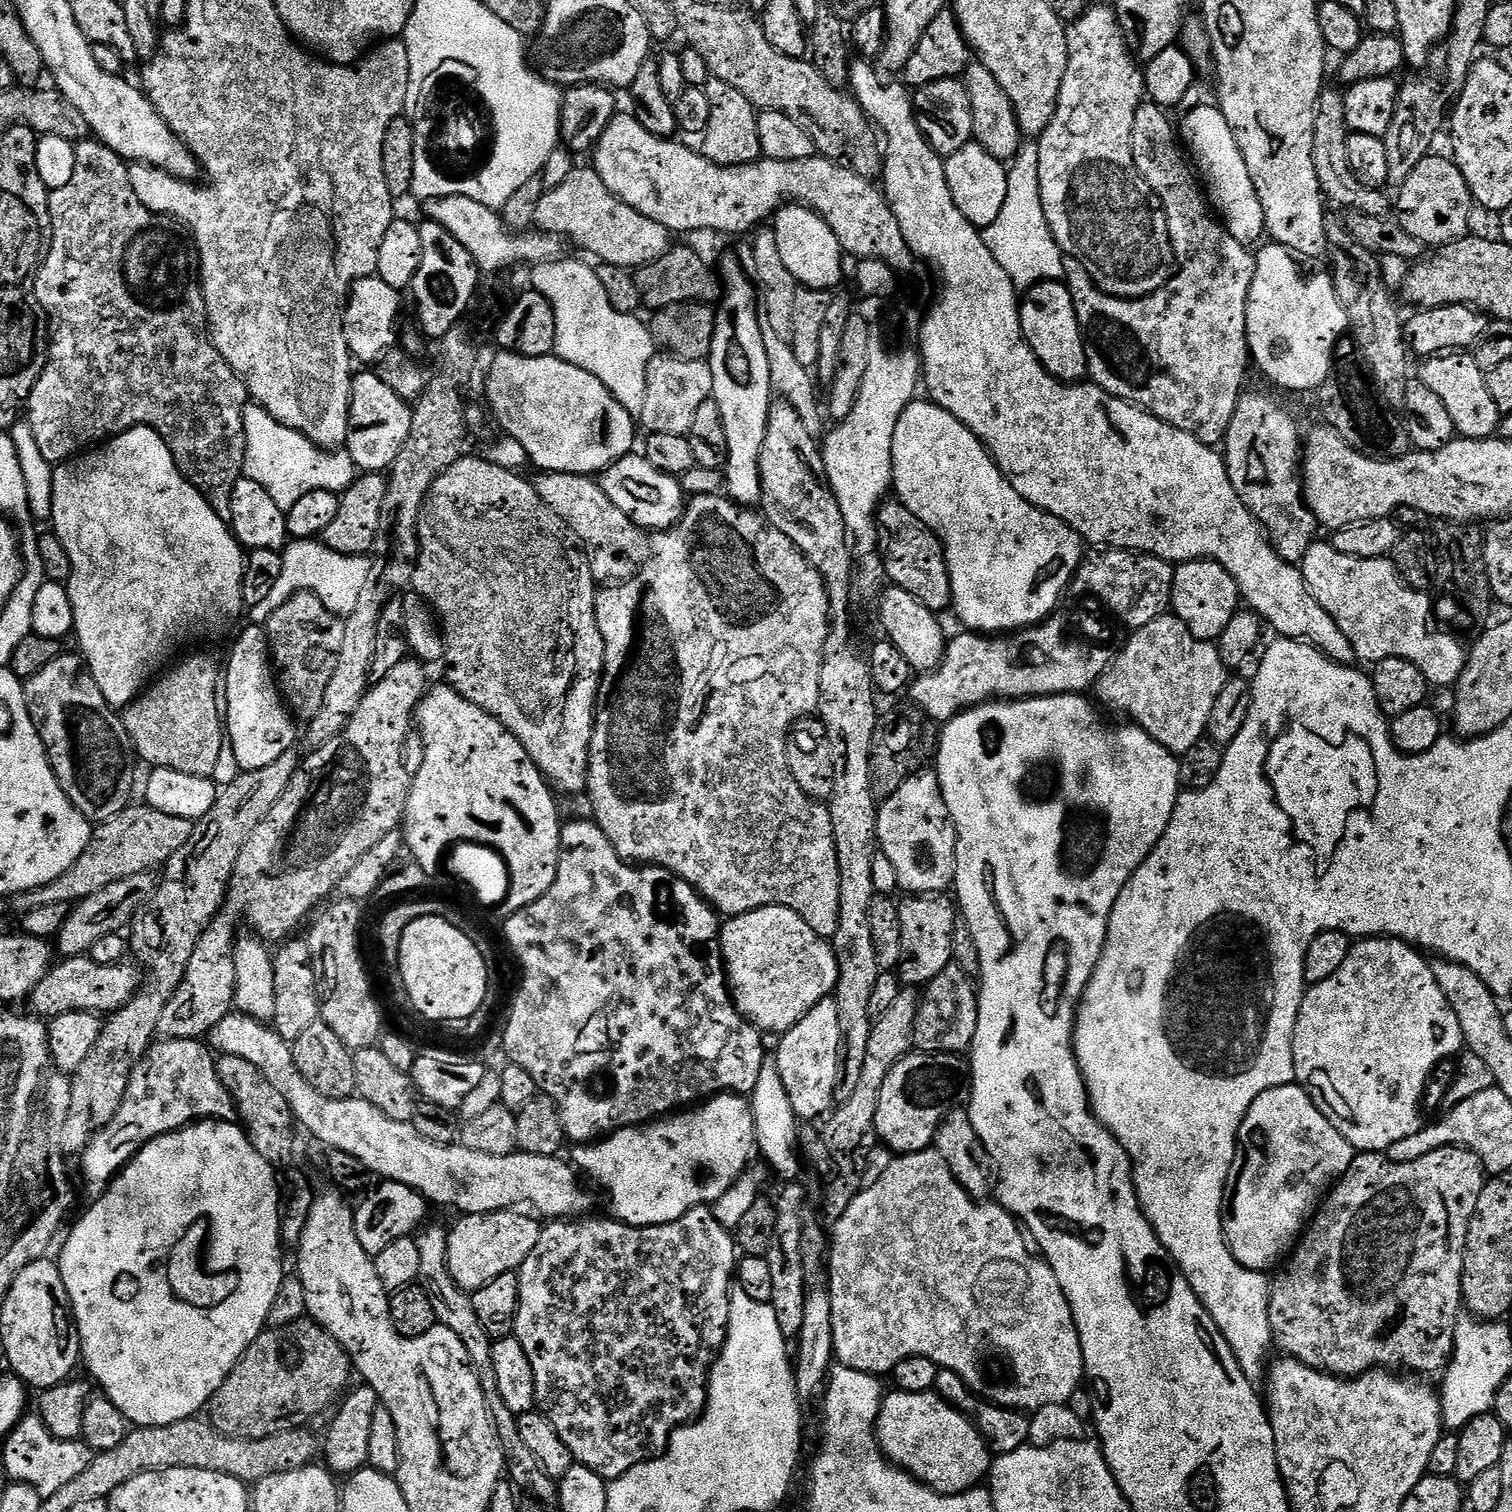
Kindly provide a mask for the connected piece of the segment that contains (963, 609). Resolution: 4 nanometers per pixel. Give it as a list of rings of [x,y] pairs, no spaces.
[[[920,399],[908,405],[908,408],[898,418],[898,426],[894,430],[892,488],[898,499],[912,513],[918,514],[918,518],[922,518],[924,525],[940,539],[940,545],[944,548],[944,557],[950,570],[954,613],[956,612],[957,618],[964,623],[965,629],[981,634],[1012,634],[1019,629],[1030,628],[1033,624],[1043,624],[1049,616],[1057,611],[1056,603],[1059,602],[1060,595],[1069,591],[1072,577],[1075,576],[1080,561],[1086,555],[1085,541],[1081,540],[1080,535],[1057,516],[1051,516],[1050,513],[1043,512],[1038,506],[1026,502],[1026,498],[1022,498],[1022,494],[1018,494],[1018,490],[1014,490],[1014,486],[1010,486],[1008,478],[1002,475],[1000,467],[992,461],[992,455],[984,447],[984,443],[965,424],[958,422],[958,418],[954,418],[954,414],[942,410],[937,404],[931,403],[927,399]]]

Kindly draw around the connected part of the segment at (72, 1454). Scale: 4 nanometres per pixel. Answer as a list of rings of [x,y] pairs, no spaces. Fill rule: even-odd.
[[[38,1414],[25,1415],[24,1419],[17,1424],[15,1430],[3,1441],[4,1468],[9,1481],[17,1484],[29,1484],[41,1498],[50,1494],[58,1494],[62,1486],[74,1482],[86,1466],[90,1466],[93,1451],[90,1445],[83,1439],[59,1440],[50,1434],[42,1418]]]

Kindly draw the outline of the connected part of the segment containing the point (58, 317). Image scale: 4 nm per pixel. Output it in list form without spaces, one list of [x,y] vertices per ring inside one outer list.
[[[98,139],[81,140],[76,144],[74,174],[70,182],[66,182],[66,186],[49,191],[52,245],[44,265],[36,275],[36,297],[44,315],[48,317],[48,361],[38,382],[34,382],[34,390],[26,405],[26,420],[28,416],[28,424],[32,427],[32,440],[48,466],[63,464],[73,456],[117,436],[119,432],[143,424],[153,428],[166,442],[174,462],[180,468],[180,473],[207,498],[212,509],[223,520],[230,521],[230,498],[234,486],[242,479],[246,458],[244,407],[250,402],[248,387],[244,385],[241,376],[228,365],[226,358],[218,354],[218,350],[212,345],[212,337],[208,335],[206,302],[200,285],[200,257],[188,229],[179,220],[173,220],[170,216],[163,216],[161,212],[152,212],[146,206],[142,206],[138,194],[134,194],[134,186],[130,186],[128,169],[126,161]]]

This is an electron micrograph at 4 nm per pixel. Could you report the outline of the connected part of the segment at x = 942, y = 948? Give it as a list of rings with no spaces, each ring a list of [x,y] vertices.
[[[908,894],[899,901],[898,922],[902,922],[902,958],[898,975],[901,985],[904,986],[927,986],[946,966],[953,963],[952,951],[956,948],[956,920],[958,924],[958,908],[953,897],[948,894],[934,896],[917,896]]]

